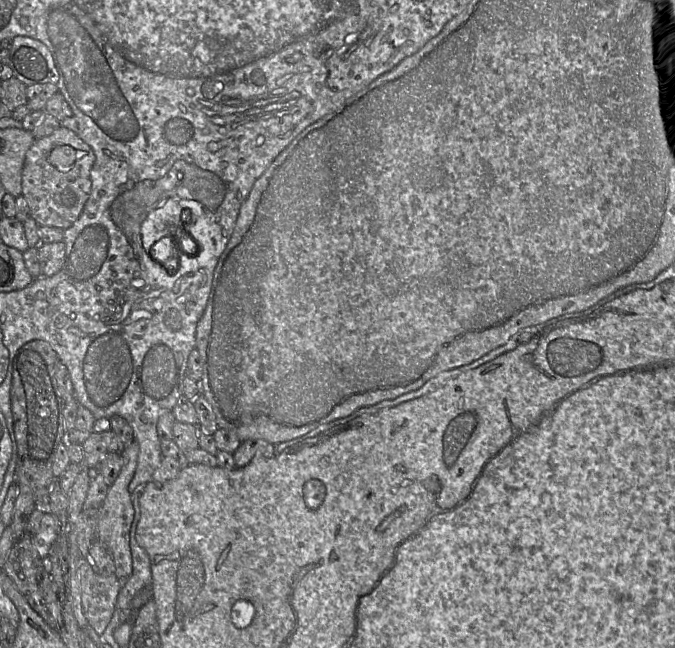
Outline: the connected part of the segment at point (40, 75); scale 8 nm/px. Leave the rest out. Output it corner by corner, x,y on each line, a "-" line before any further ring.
16,36
12,39
7,65
12,69
13,76
26,86
35,84
56,84
59,75
49,49
42,42
27,36

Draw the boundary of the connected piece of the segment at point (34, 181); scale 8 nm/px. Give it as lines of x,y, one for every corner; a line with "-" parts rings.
60,126
49,136
36,139
28,149
22,171
22,195
30,209
30,217
39,226
56,227
62,230
71,227
80,217
91,192
91,170
95,155
91,147
76,133

